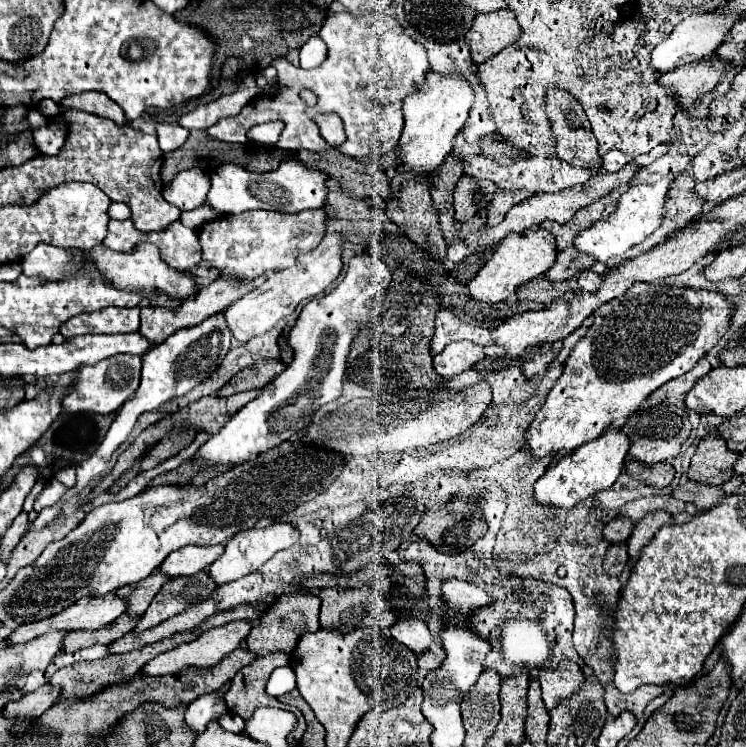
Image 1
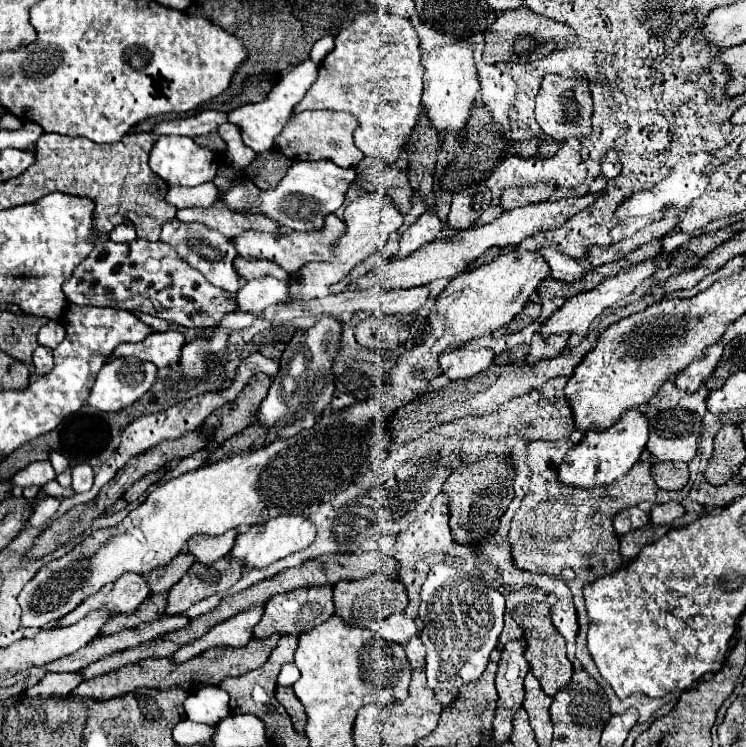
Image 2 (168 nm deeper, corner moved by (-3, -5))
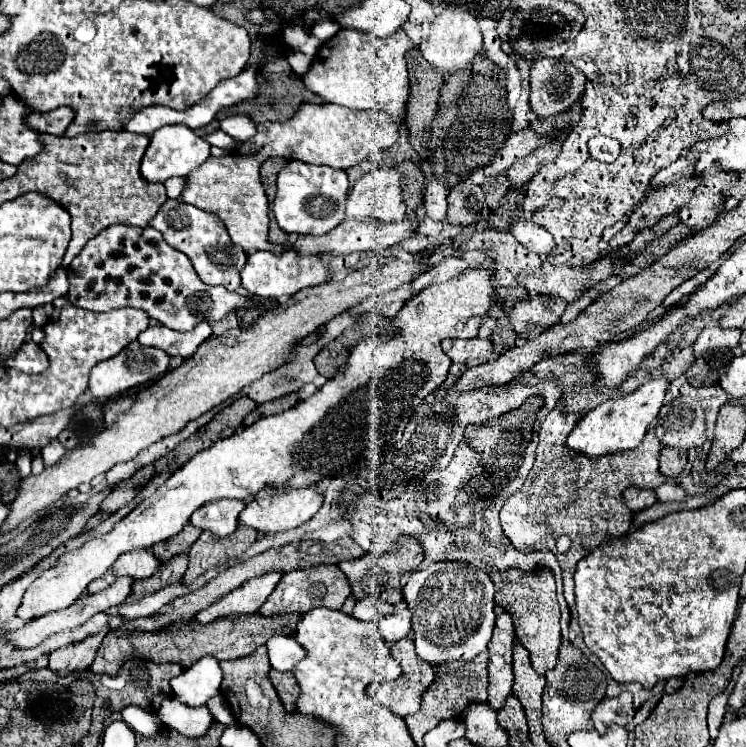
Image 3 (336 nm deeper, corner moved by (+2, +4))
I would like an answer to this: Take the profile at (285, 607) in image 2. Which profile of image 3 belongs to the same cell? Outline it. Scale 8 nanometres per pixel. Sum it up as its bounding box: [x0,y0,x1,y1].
[258,566,350,616]

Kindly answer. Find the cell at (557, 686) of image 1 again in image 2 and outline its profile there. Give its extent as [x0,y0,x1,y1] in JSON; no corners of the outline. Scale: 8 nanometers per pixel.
[511,603,573,697]

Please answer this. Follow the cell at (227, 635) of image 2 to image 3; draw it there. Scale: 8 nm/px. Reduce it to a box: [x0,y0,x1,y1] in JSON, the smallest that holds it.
[196,572,282,624]

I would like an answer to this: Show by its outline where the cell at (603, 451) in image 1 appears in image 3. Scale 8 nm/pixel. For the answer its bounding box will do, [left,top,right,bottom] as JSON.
[566,378,668,460]

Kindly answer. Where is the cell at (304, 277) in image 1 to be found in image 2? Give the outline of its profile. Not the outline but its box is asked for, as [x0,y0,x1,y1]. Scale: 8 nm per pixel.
[293,191,403,299]

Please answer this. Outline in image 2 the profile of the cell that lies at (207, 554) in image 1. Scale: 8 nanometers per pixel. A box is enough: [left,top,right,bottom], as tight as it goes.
[189,529,237,565]

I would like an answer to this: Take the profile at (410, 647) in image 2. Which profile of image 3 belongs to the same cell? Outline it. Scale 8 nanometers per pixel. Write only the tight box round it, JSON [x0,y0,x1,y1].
[376,614,412,644]

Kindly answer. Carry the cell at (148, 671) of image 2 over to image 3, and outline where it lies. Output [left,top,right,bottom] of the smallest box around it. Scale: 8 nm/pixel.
[90,612,300,676]

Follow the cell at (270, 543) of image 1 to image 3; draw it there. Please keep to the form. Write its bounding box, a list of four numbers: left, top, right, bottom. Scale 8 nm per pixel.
[238,484,322,534]

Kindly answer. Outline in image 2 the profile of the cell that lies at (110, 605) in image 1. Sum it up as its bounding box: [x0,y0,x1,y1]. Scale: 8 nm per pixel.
[59,573,149,627]

